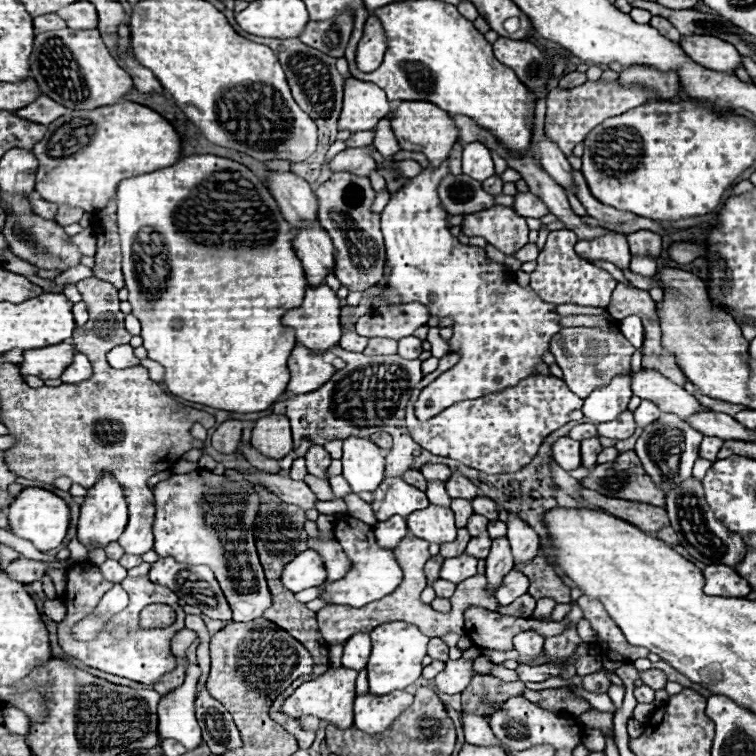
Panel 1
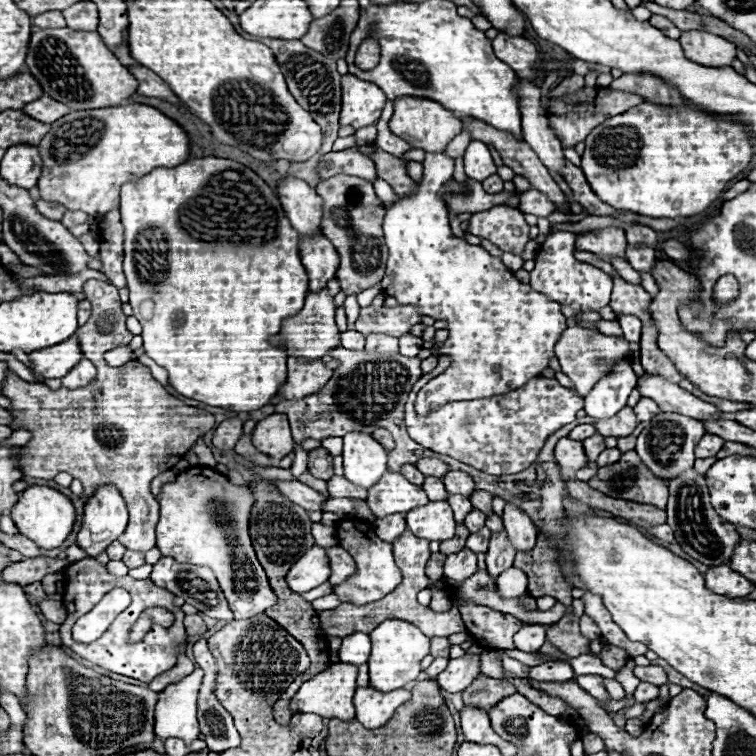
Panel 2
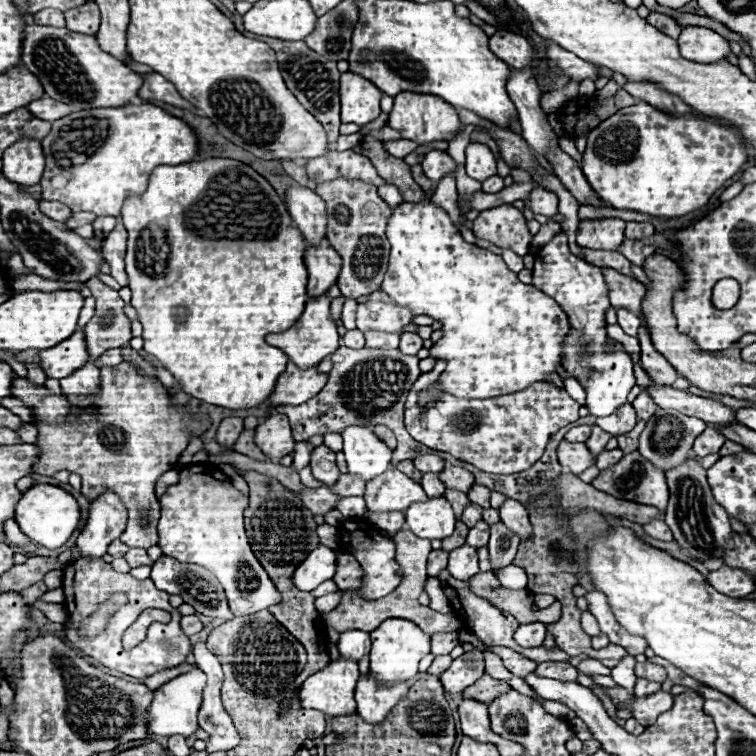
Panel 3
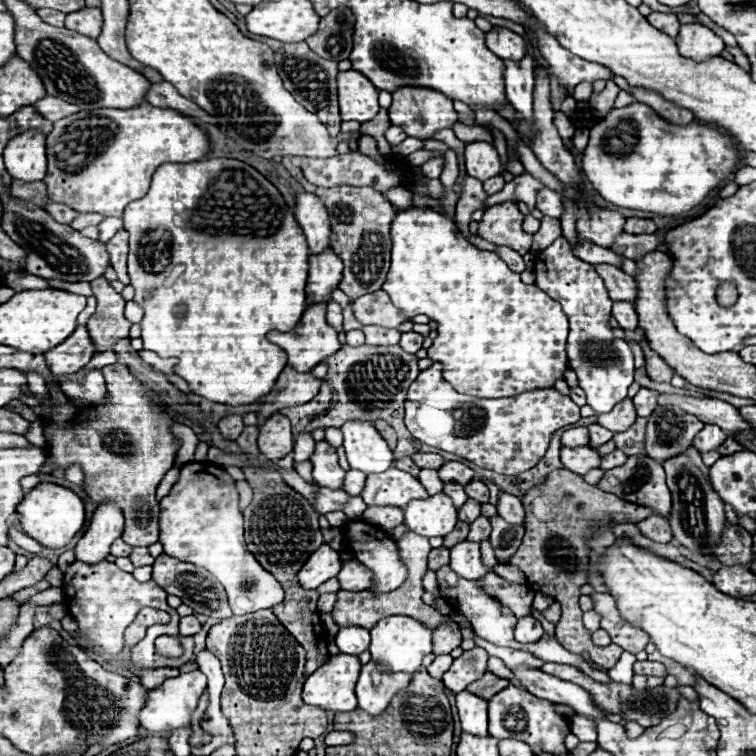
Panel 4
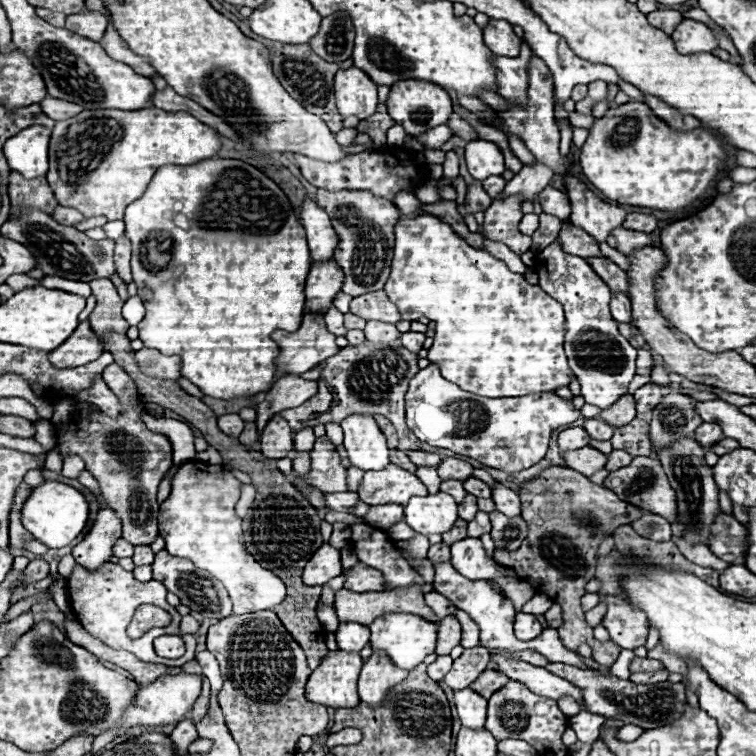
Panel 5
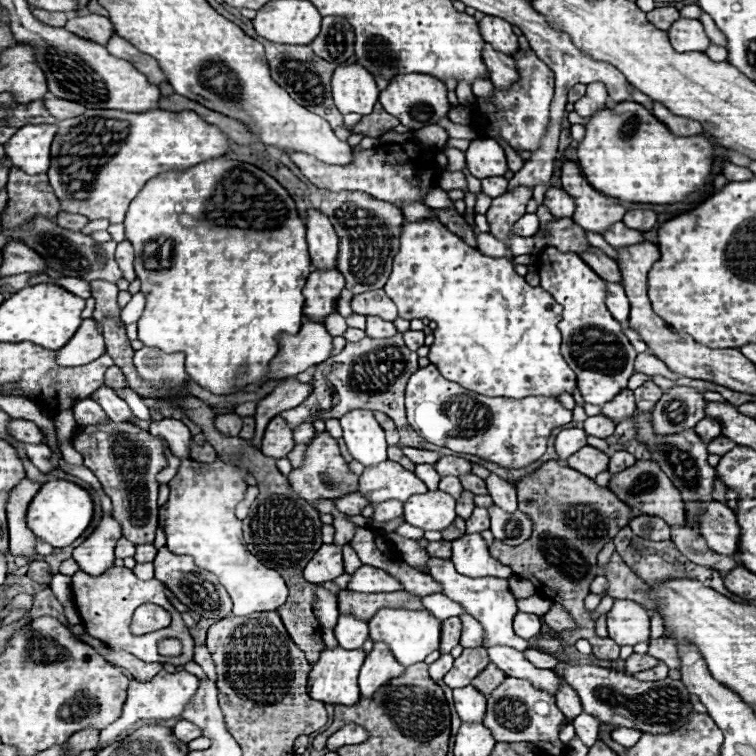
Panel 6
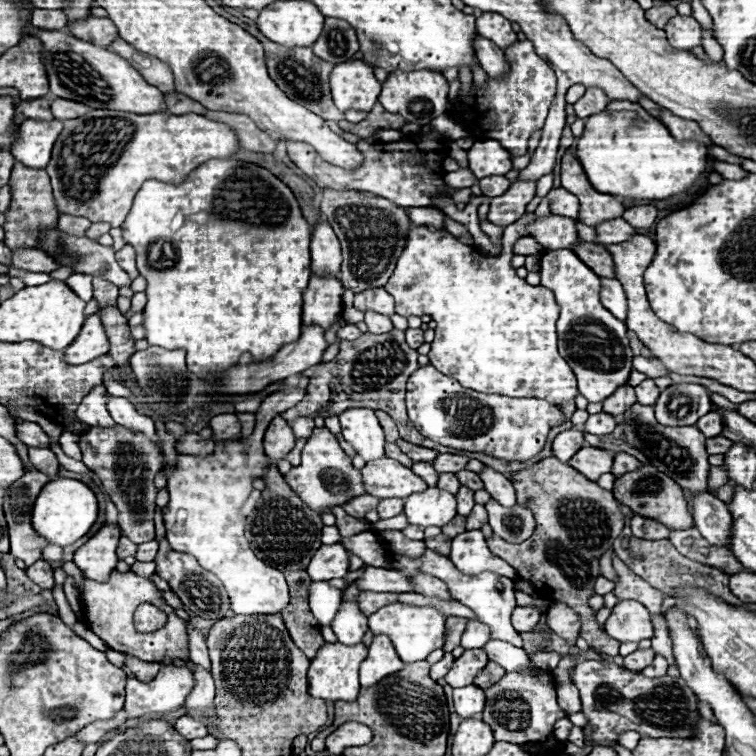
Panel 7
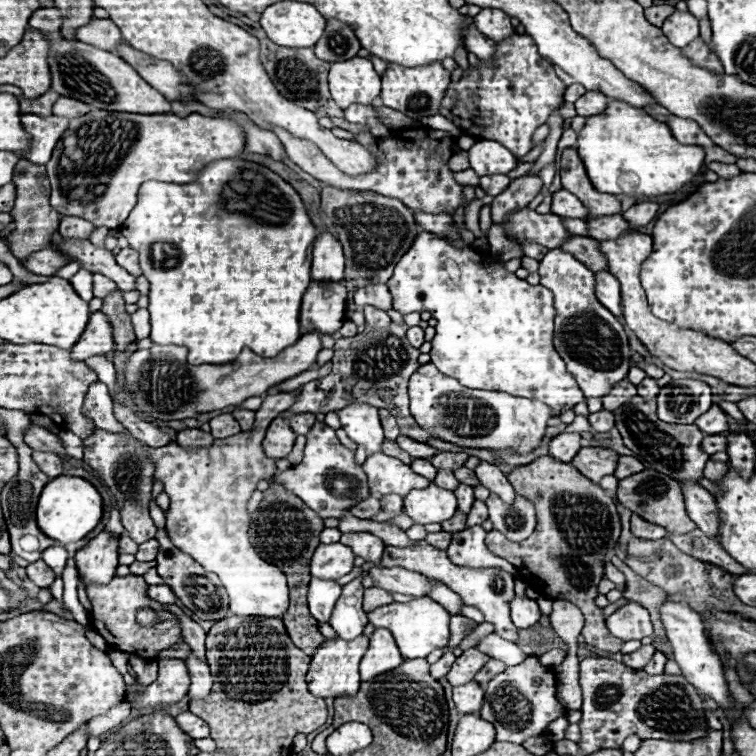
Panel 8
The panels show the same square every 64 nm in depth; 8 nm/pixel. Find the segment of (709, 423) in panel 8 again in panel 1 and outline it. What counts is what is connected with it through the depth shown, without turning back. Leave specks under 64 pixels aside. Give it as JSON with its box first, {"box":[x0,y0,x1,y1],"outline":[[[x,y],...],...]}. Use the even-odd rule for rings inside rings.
{"box":[698,436,724,460],"outline":[[[706,436],[704,440],[702,440],[702,444],[700,444],[700,450],[698,450],[698,456],[700,458],[706,458],[706,460],[716,460],[716,454],[718,454],[718,450],[722,448],[722,444],[724,444],[724,440],[718,440],[718,438],[714,438],[714,436]]]}

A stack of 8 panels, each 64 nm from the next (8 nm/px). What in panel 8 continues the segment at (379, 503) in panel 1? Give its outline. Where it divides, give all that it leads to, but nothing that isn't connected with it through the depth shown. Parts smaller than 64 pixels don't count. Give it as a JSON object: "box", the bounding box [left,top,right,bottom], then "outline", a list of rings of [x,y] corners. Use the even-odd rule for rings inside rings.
{"box":[362,452,430,496],"outline":[[[376,452],[374,456],[368,456],[362,464],[364,472],[368,474],[370,490],[376,494],[400,494],[406,496],[412,488],[426,488],[430,482],[398,458],[386,456],[382,452]]]}

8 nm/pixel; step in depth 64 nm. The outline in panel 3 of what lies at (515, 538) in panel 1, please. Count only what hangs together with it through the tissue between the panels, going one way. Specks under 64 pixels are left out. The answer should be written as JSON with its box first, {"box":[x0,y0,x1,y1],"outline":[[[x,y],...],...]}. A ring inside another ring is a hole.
{"box":[498,498,532,540],"outline":[[[506,498],[504,504],[498,508],[500,512],[500,520],[510,528],[514,530],[520,540],[528,540],[530,534],[532,534],[532,526],[530,526],[530,520],[528,520],[528,510],[518,504],[518,500],[514,498]]]}

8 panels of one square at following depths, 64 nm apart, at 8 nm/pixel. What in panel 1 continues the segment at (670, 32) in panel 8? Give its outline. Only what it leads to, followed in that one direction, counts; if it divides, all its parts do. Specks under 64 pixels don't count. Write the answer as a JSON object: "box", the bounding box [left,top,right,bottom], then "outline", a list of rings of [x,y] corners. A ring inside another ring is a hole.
{"box":[680,36,740,72],"outline":[[[688,36],[680,40],[680,46],[696,64],[710,70],[734,72],[740,64],[738,50],[724,40],[714,40],[714,36]]]}

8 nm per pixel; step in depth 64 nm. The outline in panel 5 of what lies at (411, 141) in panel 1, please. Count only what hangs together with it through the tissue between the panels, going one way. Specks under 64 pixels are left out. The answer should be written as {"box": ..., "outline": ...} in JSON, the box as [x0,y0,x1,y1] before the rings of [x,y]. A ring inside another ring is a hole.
{"box":[386,80,452,136],"outline":[[[400,80],[398,84],[394,84],[394,88],[390,88],[386,108],[396,124],[404,126],[408,134],[416,136],[434,126],[446,124],[452,114],[452,100],[444,88],[438,88],[438,84],[430,84],[426,80]]]}

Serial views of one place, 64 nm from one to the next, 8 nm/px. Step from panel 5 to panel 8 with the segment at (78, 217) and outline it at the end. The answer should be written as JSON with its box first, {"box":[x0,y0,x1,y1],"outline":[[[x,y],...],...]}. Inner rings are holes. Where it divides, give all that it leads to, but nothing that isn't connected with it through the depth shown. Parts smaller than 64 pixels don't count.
{"box":[60,216,94,238],"outline":[[[62,216],[60,220],[60,236],[62,238],[90,238],[90,232],[94,232],[94,224],[78,218],[78,216]]]}

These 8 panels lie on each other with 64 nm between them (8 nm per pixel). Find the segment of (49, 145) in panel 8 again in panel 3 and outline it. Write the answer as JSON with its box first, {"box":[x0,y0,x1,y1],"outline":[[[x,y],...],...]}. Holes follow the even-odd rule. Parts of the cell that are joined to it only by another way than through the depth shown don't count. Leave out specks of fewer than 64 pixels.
{"box":[2,140,44,186],"outline":[[[18,140],[18,144],[12,144],[6,148],[2,156],[4,168],[2,174],[16,184],[34,186],[40,182],[44,172],[44,152],[40,140]]]}

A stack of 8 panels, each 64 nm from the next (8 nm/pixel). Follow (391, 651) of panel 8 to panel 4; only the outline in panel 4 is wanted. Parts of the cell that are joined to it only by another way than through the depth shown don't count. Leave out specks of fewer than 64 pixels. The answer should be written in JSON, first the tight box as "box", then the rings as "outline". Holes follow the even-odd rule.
{"box":[356,662,410,716],"outline":[[[368,662],[362,666],[360,680],[356,684],[356,696],[358,696],[358,706],[366,710],[372,716],[378,716],[386,710],[390,704],[392,696],[400,690],[406,688],[410,682],[410,676],[402,672],[386,672],[380,664]]]}

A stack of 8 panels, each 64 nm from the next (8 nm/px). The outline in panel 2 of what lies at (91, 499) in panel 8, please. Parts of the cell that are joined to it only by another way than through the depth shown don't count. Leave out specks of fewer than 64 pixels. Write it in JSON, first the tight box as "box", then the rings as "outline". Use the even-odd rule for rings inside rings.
{"box":[12,486,76,550],"outline":[[[30,486],[20,494],[20,500],[12,508],[12,520],[18,526],[20,534],[36,542],[40,548],[54,550],[54,548],[60,548],[64,540],[68,538],[68,534],[72,532],[76,510],[74,510],[72,500],[64,496],[62,492],[48,486]]]}

